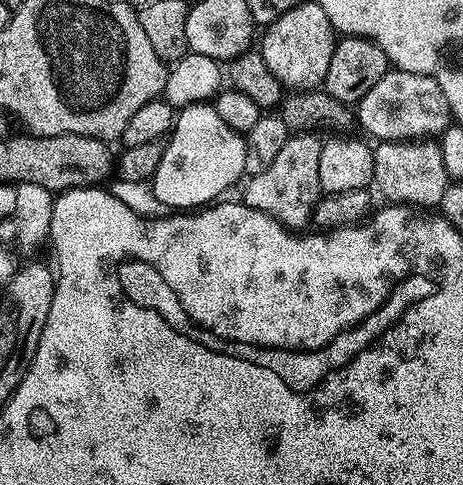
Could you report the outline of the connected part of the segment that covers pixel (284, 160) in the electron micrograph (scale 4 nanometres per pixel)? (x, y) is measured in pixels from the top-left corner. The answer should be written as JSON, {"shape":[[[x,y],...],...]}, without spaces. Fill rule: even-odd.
{"shape":[[[310,133],[289,136],[286,147],[278,151],[274,163],[270,163],[266,171],[251,174],[248,182],[243,182],[243,204],[270,215],[289,231],[307,230],[313,224],[313,213],[322,196],[322,176],[318,173],[321,144],[321,138]]]}

